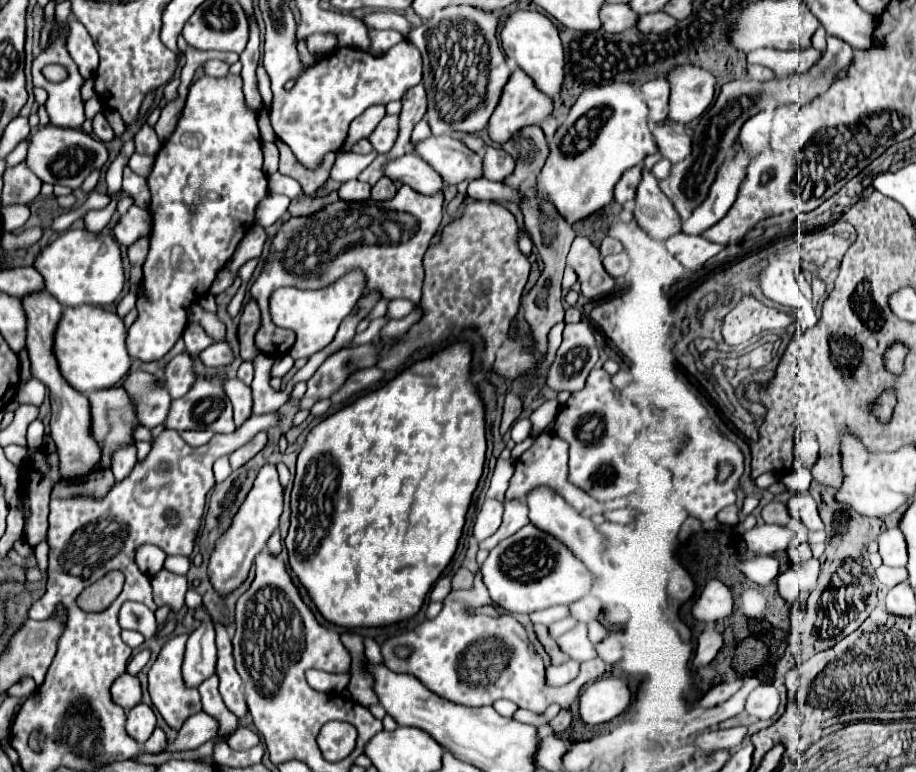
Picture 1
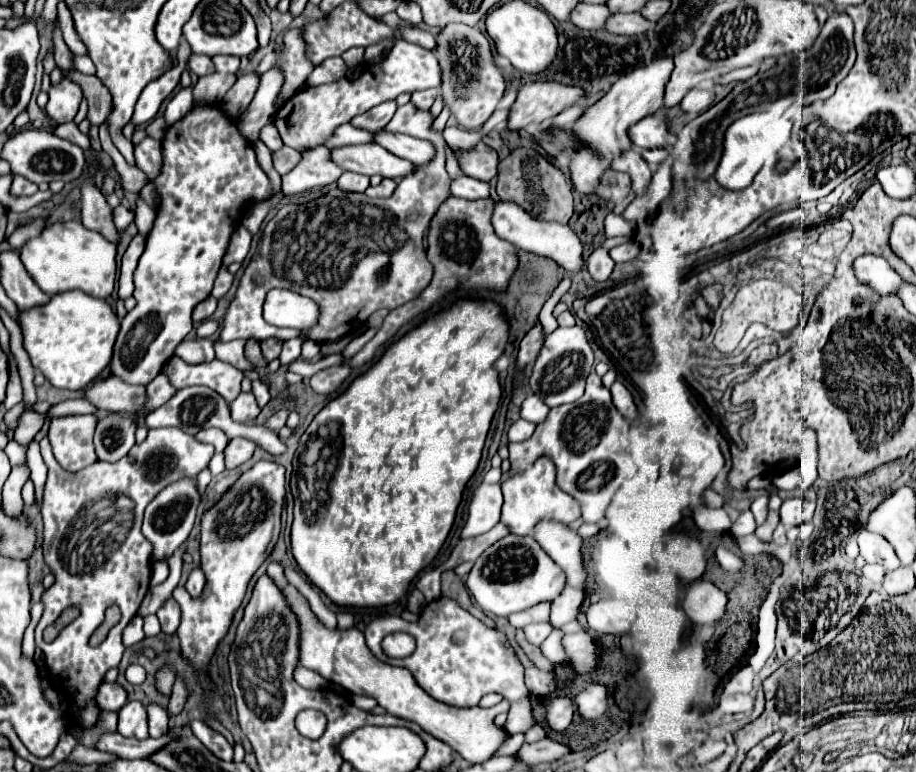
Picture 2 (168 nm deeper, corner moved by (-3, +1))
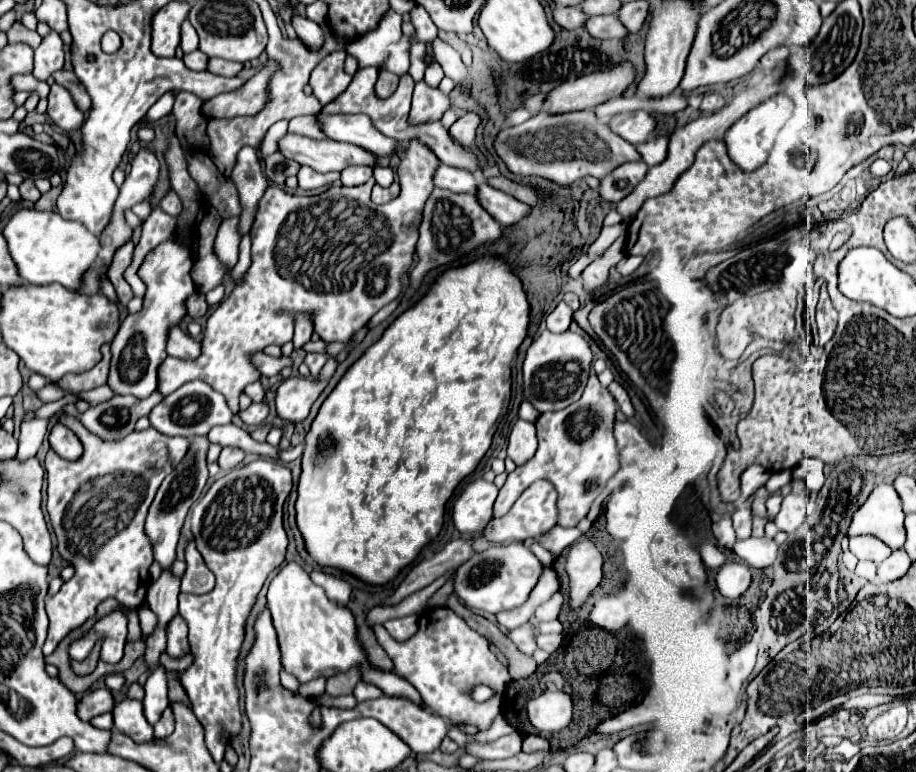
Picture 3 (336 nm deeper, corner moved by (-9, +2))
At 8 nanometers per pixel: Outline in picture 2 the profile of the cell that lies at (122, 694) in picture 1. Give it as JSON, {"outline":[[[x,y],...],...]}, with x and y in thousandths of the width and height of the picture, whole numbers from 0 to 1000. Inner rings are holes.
{"outline":[[[112,885],[106,898],[106,913],[115,921],[130,921],[139,911],[139,895],[130,885]]]}

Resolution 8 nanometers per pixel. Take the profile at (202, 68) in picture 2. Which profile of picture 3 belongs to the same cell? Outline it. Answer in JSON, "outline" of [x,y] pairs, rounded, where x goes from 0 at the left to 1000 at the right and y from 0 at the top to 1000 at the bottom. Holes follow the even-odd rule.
{"outline":[[[217,65],[200,70],[200,80],[209,91],[224,91],[226,88],[226,73],[222,67],[217,67]]]}

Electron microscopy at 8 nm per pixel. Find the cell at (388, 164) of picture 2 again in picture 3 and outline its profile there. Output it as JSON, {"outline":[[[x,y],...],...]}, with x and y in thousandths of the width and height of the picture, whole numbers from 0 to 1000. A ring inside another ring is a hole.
{"outline":[[[313,171],[305,184],[302,194],[313,202],[316,207],[322,207],[329,215],[337,215],[346,223],[372,223],[379,215],[396,212],[396,215],[412,215],[412,205],[379,184],[366,184],[366,181],[344,181],[337,176],[326,176],[320,171]]]}

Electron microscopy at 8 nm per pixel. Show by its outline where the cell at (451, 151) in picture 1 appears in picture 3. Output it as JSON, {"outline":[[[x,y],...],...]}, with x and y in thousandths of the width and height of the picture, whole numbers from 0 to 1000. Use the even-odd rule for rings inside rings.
{"outline":[[[348,145],[344,153],[346,153],[353,174],[361,181],[394,189],[398,194],[405,194],[412,202],[429,202],[433,194],[433,184],[418,176],[405,161],[405,153],[401,153],[398,148],[353,150],[353,145]]]}

